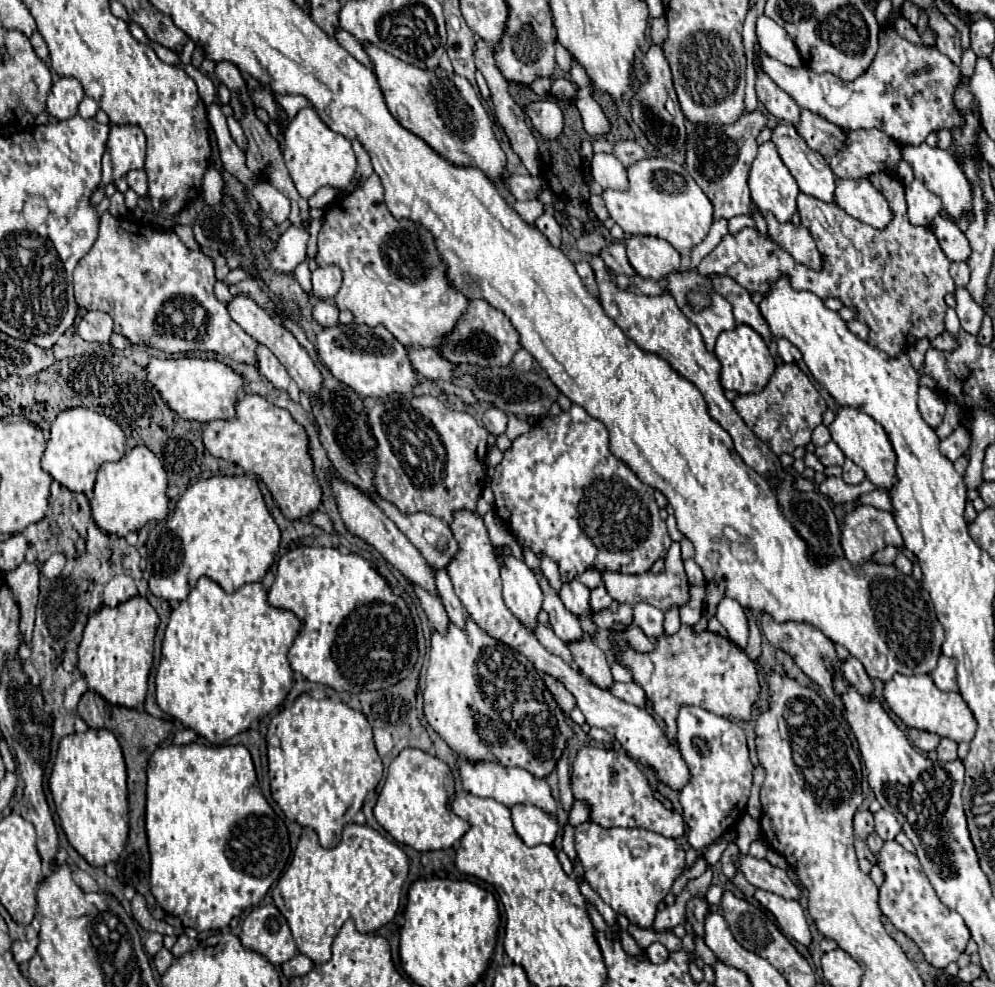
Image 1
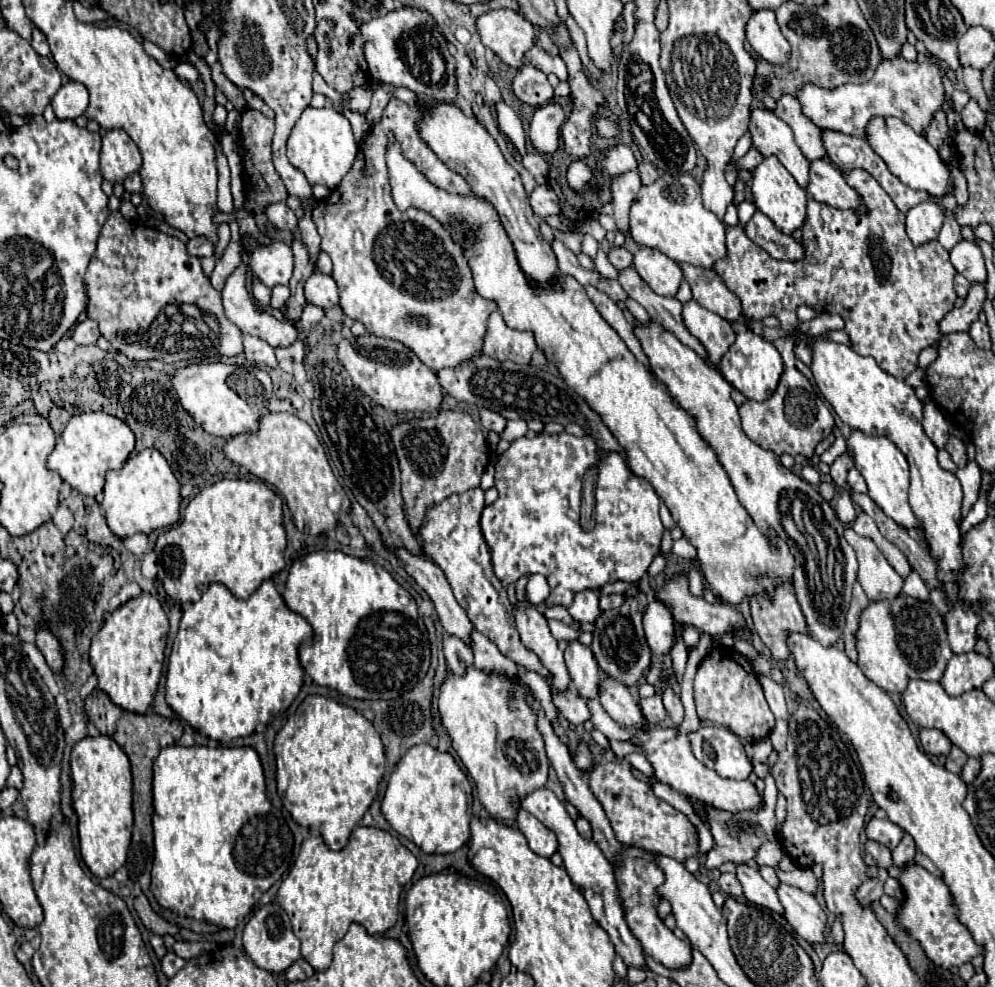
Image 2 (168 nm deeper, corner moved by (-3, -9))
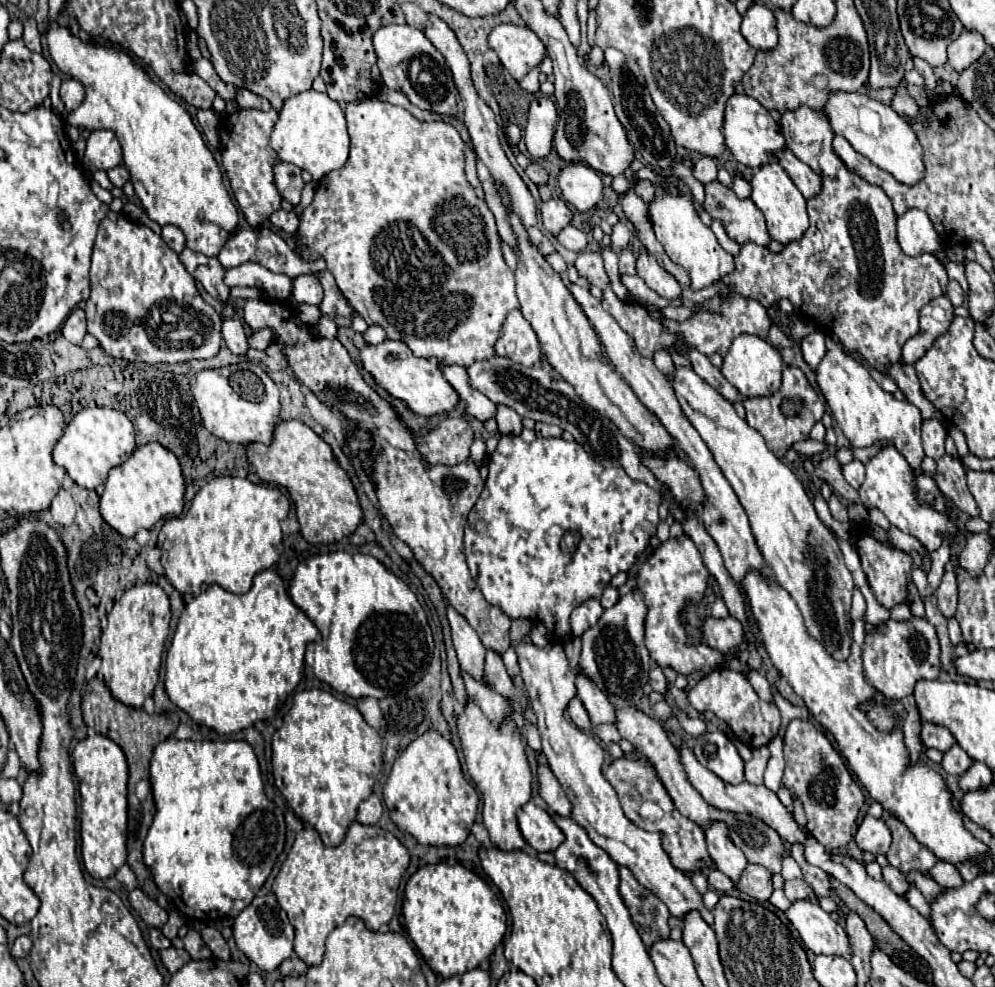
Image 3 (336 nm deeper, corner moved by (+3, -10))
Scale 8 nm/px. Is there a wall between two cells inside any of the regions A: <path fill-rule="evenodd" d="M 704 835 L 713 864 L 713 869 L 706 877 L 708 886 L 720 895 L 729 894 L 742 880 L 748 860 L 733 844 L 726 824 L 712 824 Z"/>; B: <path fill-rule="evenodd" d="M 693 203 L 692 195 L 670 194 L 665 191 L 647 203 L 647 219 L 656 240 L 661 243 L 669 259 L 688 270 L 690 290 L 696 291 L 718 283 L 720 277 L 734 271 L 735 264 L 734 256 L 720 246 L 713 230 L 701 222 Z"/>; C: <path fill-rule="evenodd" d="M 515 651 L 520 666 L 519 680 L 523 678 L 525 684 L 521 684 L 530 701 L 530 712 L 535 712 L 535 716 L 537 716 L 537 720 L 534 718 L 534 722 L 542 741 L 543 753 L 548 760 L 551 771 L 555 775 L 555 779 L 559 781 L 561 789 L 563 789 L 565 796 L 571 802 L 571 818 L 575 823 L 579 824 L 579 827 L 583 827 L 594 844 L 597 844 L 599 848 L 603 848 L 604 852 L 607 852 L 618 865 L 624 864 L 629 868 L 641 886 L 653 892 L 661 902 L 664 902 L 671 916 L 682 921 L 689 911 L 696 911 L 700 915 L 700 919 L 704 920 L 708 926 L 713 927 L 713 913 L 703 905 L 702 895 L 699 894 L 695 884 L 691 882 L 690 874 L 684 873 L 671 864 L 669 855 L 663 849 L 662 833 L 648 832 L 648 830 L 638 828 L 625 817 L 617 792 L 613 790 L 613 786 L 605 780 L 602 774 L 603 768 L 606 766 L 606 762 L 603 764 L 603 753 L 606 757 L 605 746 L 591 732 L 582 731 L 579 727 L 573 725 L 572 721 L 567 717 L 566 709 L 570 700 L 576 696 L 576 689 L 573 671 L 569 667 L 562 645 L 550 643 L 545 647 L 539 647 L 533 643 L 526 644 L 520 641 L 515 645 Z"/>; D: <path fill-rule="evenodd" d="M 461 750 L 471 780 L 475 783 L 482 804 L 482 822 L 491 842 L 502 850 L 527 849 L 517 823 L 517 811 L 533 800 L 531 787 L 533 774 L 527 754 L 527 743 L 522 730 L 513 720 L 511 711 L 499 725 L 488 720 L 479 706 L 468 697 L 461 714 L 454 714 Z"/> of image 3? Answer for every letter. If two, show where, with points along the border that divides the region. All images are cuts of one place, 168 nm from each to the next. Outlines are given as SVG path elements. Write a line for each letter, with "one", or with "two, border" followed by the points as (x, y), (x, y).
A: two, border (713, 868), (720, 870), (735, 886)
B: one
C: one
D: one

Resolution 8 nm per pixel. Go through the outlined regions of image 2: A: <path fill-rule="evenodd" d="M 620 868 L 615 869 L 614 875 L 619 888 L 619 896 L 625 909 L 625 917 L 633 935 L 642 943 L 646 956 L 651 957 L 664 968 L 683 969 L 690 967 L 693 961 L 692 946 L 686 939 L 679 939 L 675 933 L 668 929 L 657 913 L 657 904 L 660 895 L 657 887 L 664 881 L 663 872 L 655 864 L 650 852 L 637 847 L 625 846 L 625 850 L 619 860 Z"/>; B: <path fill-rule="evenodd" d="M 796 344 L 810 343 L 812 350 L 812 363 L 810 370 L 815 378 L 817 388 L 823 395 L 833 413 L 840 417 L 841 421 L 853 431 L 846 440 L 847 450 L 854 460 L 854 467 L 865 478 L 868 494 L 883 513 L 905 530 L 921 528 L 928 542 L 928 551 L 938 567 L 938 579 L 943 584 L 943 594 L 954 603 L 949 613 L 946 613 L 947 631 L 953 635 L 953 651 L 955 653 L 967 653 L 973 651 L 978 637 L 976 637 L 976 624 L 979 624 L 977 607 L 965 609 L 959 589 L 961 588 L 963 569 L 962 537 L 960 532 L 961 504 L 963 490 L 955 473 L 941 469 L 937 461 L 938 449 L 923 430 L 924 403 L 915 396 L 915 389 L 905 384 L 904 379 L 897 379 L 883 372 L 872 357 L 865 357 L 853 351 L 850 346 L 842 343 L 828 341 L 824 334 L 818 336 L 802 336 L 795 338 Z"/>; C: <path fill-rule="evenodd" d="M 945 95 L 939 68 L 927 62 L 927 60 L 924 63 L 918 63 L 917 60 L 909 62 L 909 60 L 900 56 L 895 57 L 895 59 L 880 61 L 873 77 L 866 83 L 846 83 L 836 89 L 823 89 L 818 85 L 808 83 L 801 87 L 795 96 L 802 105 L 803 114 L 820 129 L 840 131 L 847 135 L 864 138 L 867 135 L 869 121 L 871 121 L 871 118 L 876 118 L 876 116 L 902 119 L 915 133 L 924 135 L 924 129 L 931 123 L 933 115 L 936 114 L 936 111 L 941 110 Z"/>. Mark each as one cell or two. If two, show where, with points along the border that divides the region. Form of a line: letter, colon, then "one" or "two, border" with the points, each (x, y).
A: one
B: two, border (853, 430), (886, 436), (906, 458), (909, 468), (907, 502), (921, 527)
C: one

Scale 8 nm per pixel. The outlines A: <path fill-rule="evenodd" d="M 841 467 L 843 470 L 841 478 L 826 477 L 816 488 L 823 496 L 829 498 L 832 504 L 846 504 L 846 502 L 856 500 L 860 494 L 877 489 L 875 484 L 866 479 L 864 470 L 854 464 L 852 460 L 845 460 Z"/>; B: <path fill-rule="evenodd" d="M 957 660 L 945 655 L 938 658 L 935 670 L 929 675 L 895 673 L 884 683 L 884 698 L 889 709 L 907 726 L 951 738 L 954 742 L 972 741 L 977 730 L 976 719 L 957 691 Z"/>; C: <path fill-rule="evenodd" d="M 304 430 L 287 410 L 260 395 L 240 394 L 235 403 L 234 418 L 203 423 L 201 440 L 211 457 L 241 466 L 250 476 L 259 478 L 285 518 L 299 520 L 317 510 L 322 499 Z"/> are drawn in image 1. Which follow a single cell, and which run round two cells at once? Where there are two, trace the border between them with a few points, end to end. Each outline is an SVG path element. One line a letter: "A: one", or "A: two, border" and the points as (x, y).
A: two, border (841, 477), (848, 484), (859, 483), (865, 479)
B: two, border (929, 674), (931, 681), (940, 689), (956, 691)
C: one

